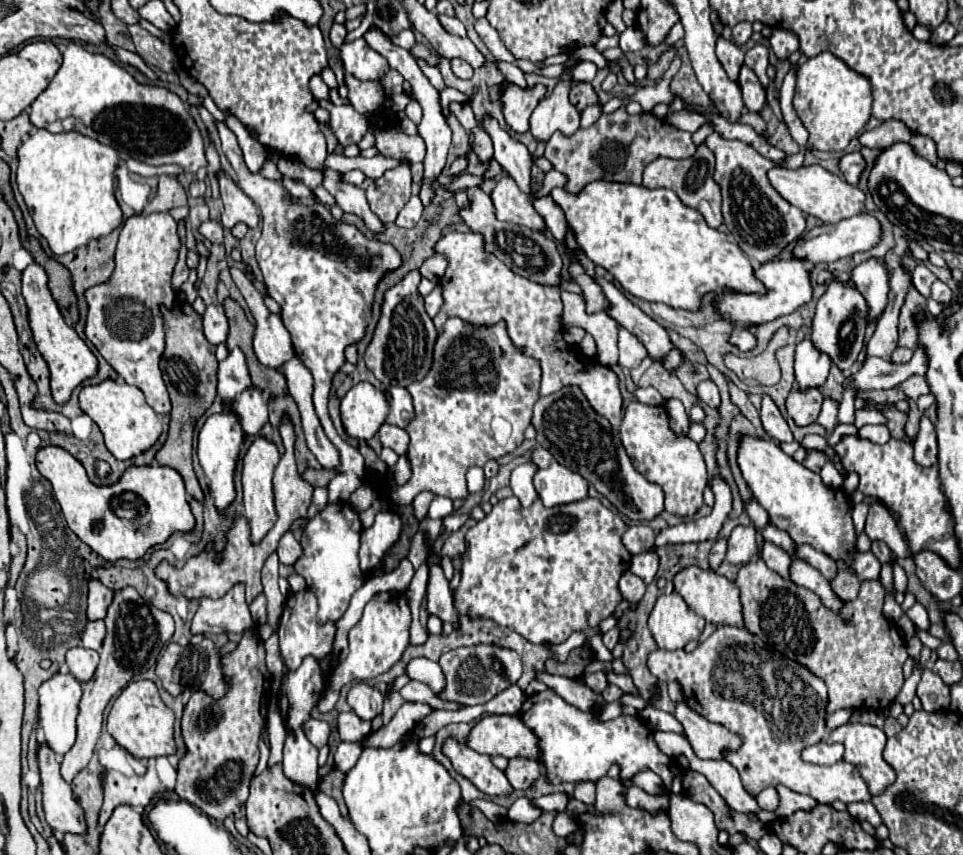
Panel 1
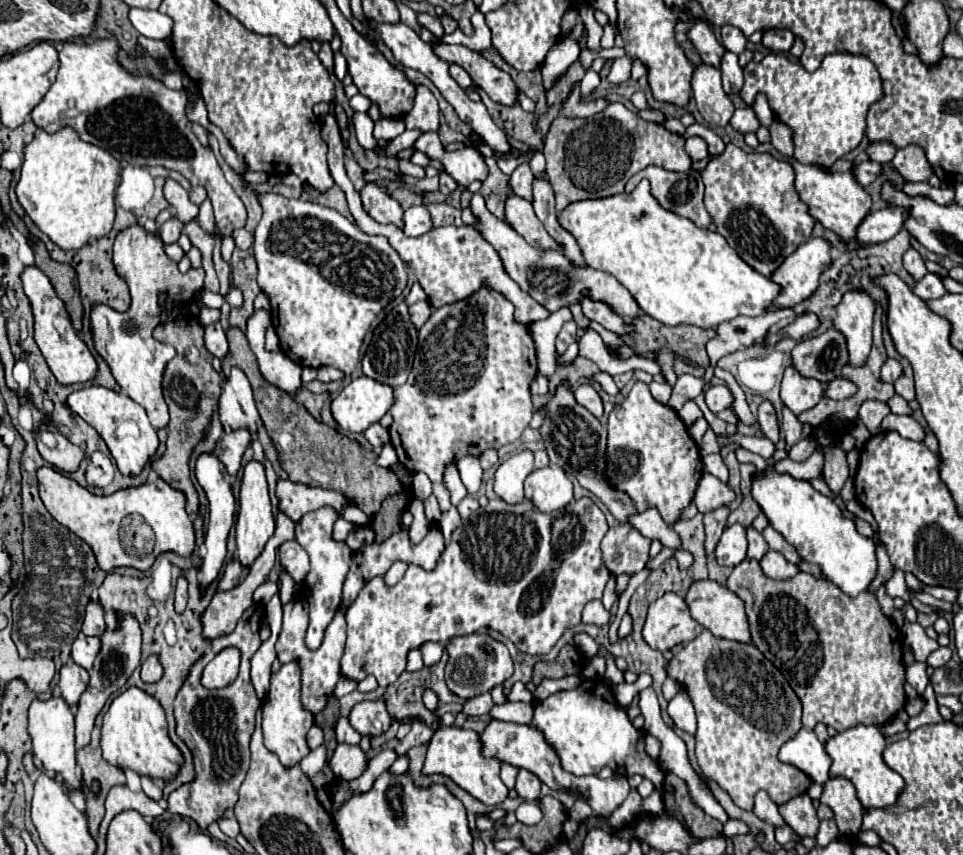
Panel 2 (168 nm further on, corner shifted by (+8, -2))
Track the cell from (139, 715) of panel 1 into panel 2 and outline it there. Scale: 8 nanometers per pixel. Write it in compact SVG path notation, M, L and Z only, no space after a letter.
M135 686L113 698L109 710L105 712L101 726L101 748L107 762L119 768L131 768L149 778L171 780L183 764L179 748L167 736L167 720L161 704L145 690Z

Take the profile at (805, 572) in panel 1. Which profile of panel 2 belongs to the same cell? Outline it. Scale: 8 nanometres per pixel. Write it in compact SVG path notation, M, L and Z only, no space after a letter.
M769 550L759 564L761 564L763 572L775 580L787 580L787 578L793 578L795 574L801 572L799 566L787 562L779 552L773 552L773 550Z

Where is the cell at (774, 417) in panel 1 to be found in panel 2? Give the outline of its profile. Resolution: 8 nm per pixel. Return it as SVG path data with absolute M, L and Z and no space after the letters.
M765 400L765 402L759 406L757 422L759 422L761 432L763 432L773 444L777 444L777 442L779 442L779 426L777 426L777 418L775 418L773 404L771 404L769 400Z

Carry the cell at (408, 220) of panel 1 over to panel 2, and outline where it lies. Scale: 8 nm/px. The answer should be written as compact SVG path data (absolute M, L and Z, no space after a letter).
M411 206L403 212L403 232L407 236L421 236L431 228L431 216L425 206Z

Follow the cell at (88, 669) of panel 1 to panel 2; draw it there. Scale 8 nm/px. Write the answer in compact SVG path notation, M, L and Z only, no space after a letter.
M67 662L63 664L61 672L61 680L59 680L59 688L61 688L61 696L73 706L77 704L79 696L85 692L87 682L89 682L89 672L83 670L83 666L75 664L75 662Z

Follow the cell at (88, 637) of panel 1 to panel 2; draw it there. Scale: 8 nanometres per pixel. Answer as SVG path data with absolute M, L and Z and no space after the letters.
M83 632L75 638L75 642L73 642L73 650L71 650L71 658L79 664L79 666L83 666L85 670L91 670L91 666L93 666L93 660L95 660L95 656L97 656L97 652L99 652L99 638L95 638L95 636L85 636Z

